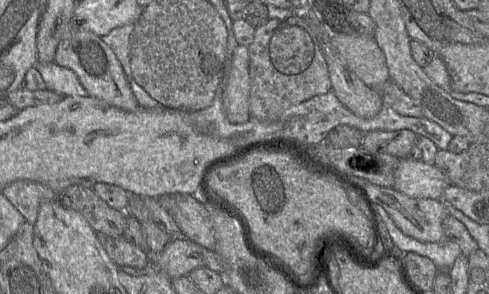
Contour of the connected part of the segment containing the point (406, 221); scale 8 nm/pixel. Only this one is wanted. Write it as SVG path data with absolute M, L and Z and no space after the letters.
M354 178L361 184L368 196L377 206L381 206L389 214L395 225L407 236L420 242L437 243L446 237L442 228L442 221L449 215L446 205L441 200L431 198L417 198L408 196L394 188L386 188L372 184L367 180Z

